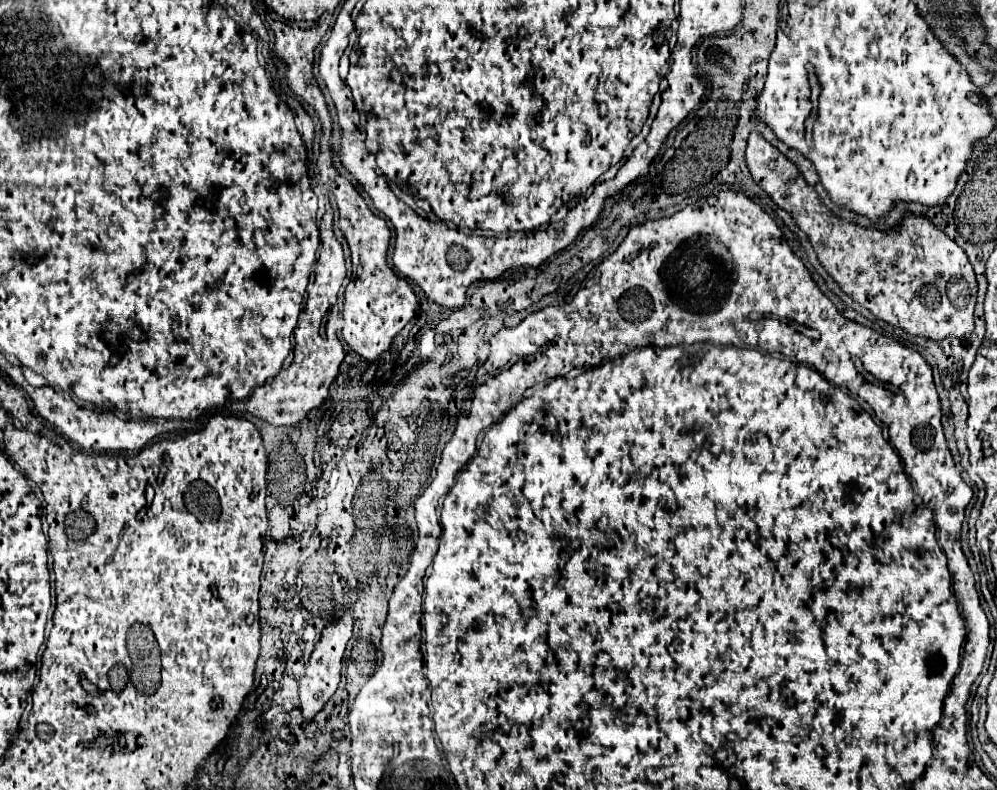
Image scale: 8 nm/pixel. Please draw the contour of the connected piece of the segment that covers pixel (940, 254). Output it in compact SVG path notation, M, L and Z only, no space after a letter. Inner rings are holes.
M759 133L749 135L745 159L753 181L795 219L803 233L807 233L825 271L853 301L867 307L873 317L887 321L909 335L933 341L945 337L961 339L971 333L975 327L973 309L977 299L973 267L965 251L931 221L907 215L899 231L881 233L837 219L819 199L817 191L805 183L797 167ZM951 279L957 279L959 289L949 289Z

